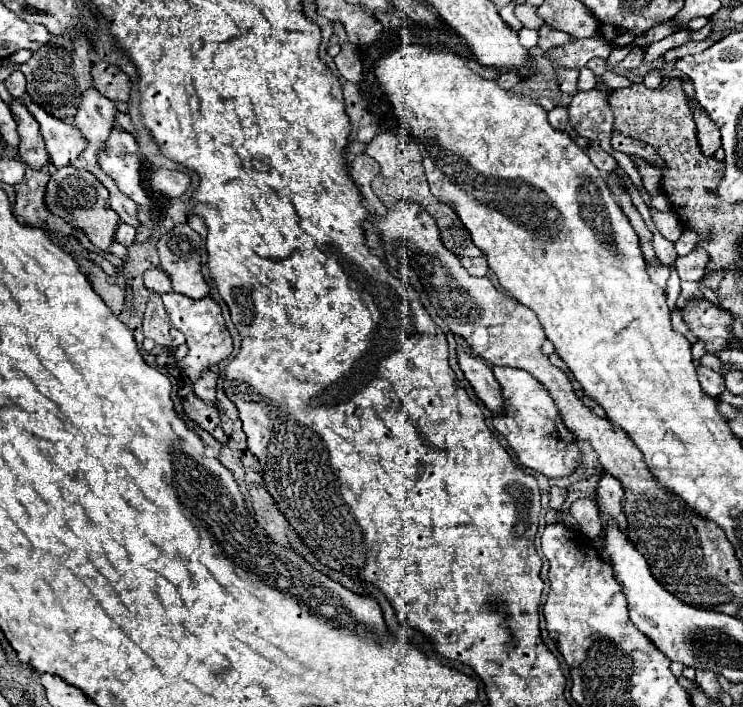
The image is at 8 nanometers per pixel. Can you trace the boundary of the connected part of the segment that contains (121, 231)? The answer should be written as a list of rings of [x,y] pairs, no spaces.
[[[119,223],[117,233],[115,233],[115,239],[117,239],[121,245],[129,247],[129,245],[135,241],[135,233],[137,233],[137,231],[135,231],[131,225],[127,225],[127,223]]]

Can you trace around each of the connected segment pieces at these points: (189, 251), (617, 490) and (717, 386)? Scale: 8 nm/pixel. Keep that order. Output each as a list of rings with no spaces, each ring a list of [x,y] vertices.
[[[175,225],[157,241],[161,269],[171,277],[173,291],[191,299],[209,295],[209,287],[201,275],[201,237],[189,225]]]
[[[605,469],[599,471],[599,485],[597,485],[597,495],[599,495],[599,507],[603,515],[617,519],[619,527],[627,527],[627,517],[623,511],[623,499],[625,499],[625,489],[621,487],[621,481],[609,475]]]
[[[699,367],[697,369],[697,375],[699,375],[699,383],[703,387],[703,391],[711,397],[717,397],[725,391],[725,383],[723,383],[723,377],[719,373],[715,373],[713,369],[709,367]]]

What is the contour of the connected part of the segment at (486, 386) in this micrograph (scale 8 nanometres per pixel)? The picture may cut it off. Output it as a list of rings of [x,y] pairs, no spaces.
[[[457,349],[457,357],[459,357],[461,371],[465,373],[467,381],[475,389],[475,395],[485,403],[487,409],[503,415],[505,399],[501,399],[501,387],[493,377],[493,371],[481,359],[469,357],[463,349]]]

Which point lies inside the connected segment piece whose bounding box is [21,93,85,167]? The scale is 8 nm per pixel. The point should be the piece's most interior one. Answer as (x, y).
(64, 143)

